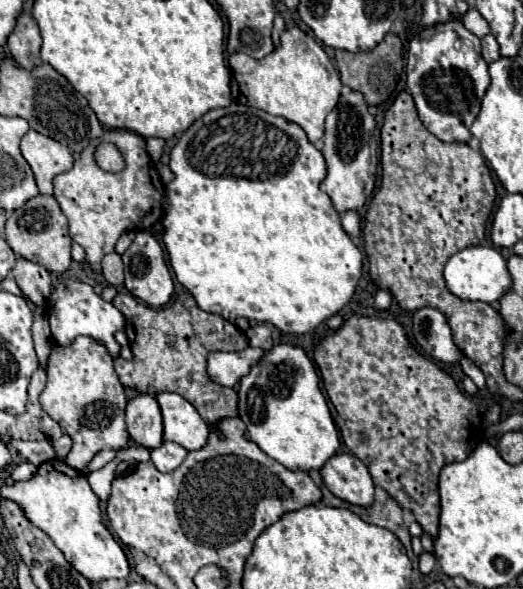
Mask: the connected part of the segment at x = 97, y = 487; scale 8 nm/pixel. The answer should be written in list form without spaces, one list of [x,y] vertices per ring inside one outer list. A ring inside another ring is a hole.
[[[109,462],[101,470],[95,470],[95,472],[89,472],[87,474],[87,480],[93,486],[93,492],[97,494],[97,498],[101,502],[107,502],[109,500],[111,482],[115,478],[115,468],[117,468],[117,462]]]

